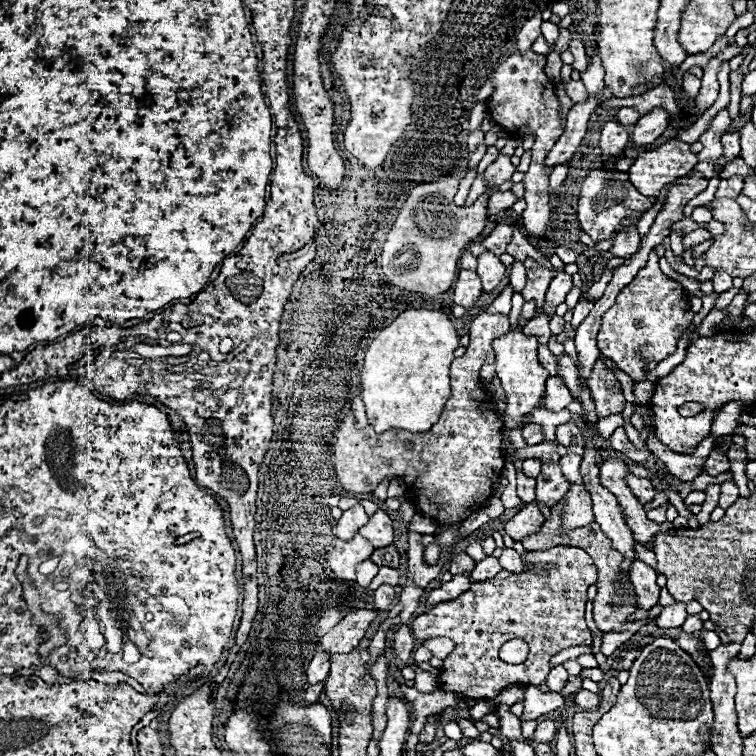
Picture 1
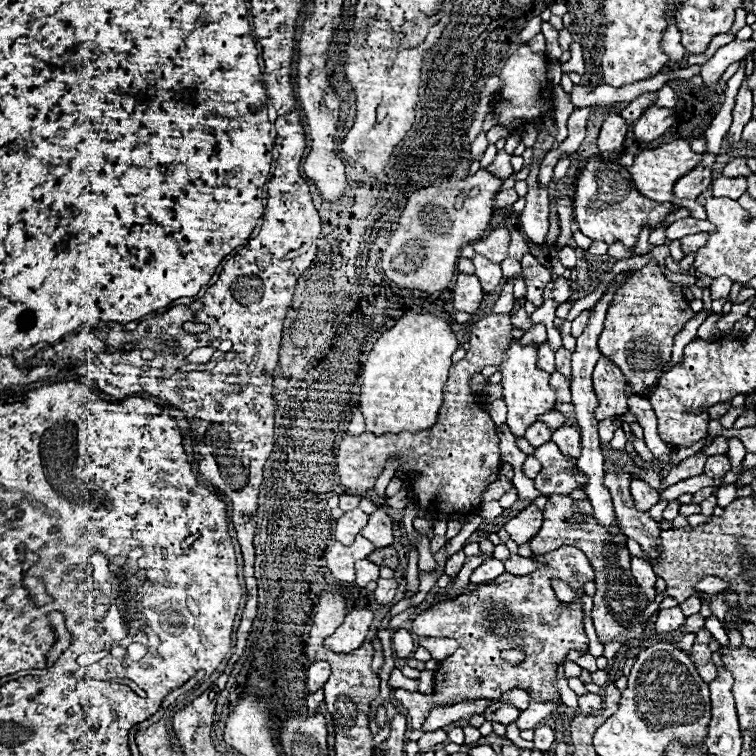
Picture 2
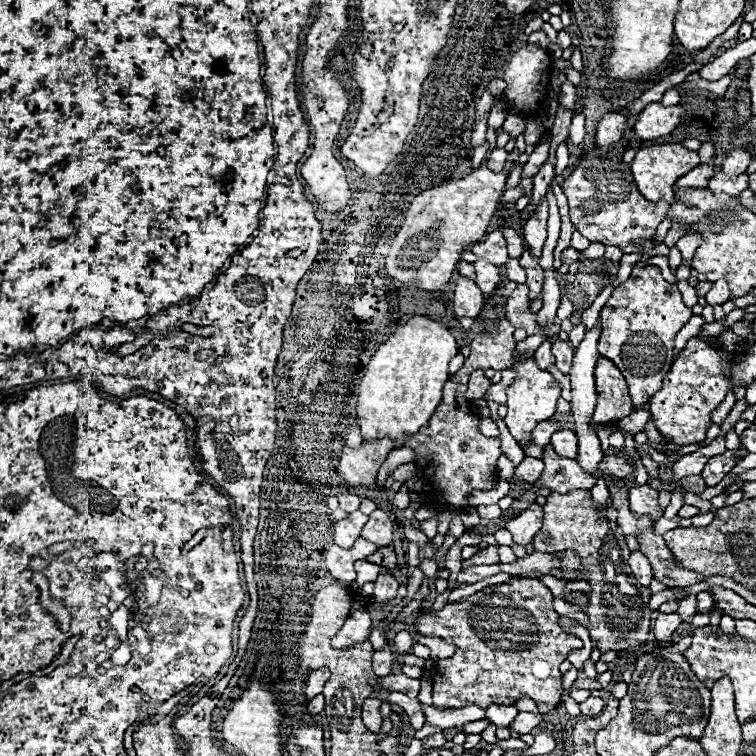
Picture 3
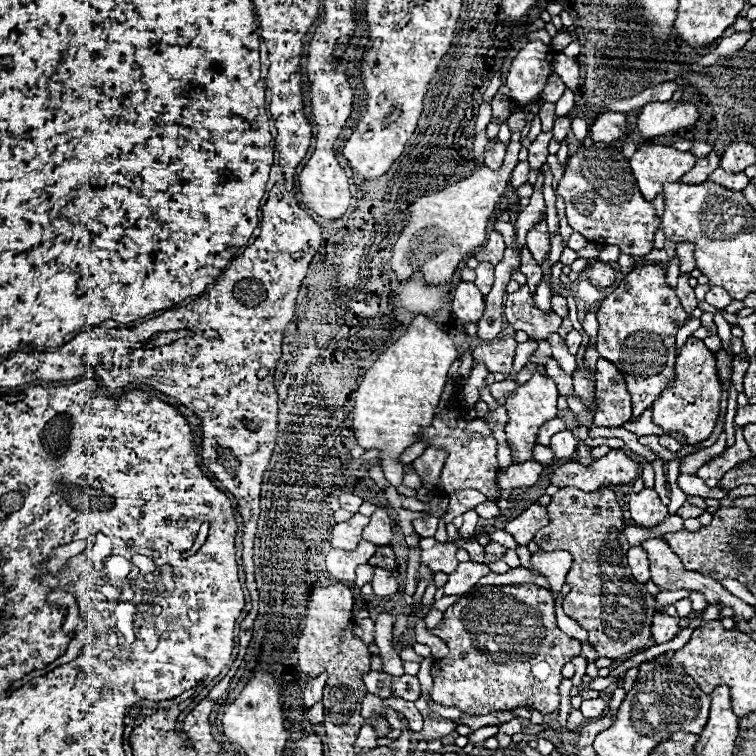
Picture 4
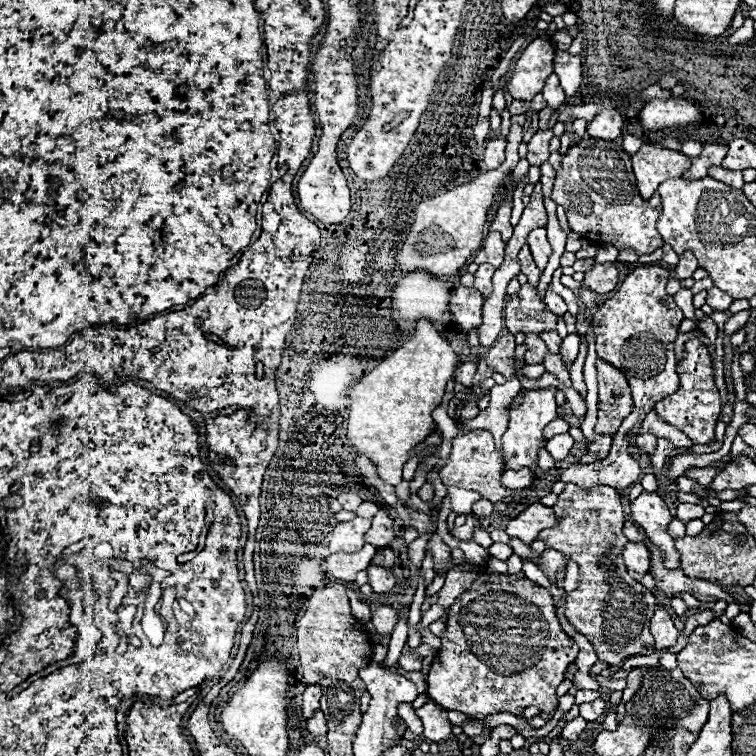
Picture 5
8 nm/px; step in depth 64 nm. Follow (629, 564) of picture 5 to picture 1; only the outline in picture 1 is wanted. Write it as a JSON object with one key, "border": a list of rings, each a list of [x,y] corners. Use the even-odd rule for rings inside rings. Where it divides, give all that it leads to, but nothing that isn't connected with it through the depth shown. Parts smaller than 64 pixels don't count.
{"border":[[[634,560],[632,566],[630,566],[630,580],[632,580],[632,586],[636,590],[638,608],[650,610],[652,606],[658,604],[660,588],[656,584],[656,572],[654,572],[654,568],[644,564],[642,560]]]}

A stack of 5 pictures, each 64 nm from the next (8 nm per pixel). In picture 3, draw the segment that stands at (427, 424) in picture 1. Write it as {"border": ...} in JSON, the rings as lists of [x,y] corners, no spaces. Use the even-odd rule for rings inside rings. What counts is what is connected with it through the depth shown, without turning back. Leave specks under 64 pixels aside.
{"border":[[[412,316],[398,332],[384,342],[372,356],[358,388],[358,426],[364,440],[392,438],[398,448],[406,436],[428,426],[432,414],[442,400],[442,388],[448,380],[448,364],[458,354],[454,336],[442,324]]]}

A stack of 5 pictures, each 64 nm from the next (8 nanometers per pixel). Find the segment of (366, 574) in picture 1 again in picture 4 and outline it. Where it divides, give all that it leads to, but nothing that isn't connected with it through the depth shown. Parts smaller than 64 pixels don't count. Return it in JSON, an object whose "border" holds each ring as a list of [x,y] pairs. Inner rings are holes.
{"border":[[[362,564],[362,566],[358,566],[354,584],[356,584],[356,586],[364,586],[366,582],[370,582],[370,580],[372,580],[372,570],[374,570],[374,568],[372,568],[370,564]]]}

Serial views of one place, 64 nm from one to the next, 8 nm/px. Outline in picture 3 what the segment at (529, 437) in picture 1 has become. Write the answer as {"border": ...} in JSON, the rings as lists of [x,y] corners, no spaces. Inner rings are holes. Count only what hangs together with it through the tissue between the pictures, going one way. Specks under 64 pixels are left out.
{"border":[[[546,420],[546,422],[540,422],[536,428],[534,428],[534,434],[532,434],[532,442],[538,444],[538,446],[548,446],[550,444],[550,436],[554,432],[562,430],[562,424],[558,420]]]}

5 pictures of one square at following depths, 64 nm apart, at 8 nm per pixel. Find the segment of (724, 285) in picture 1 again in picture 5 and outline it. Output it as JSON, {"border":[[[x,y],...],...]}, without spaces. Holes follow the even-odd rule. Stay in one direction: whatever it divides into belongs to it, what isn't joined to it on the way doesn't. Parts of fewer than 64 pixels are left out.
{"border":[[[710,288],[708,290],[708,296],[706,296],[706,304],[714,310],[714,312],[726,312],[730,308],[734,298],[730,298],[724,290],[718,290],[718,288]]]}

